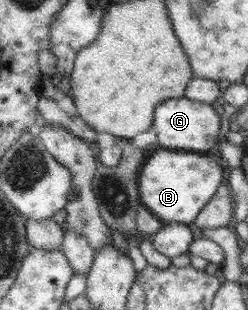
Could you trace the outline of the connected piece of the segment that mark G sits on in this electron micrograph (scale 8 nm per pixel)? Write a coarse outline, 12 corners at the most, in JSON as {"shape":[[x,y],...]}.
{"shape":[[186,97],[155,107],[162,148],[198,153],[218,144],[221,117]]}

